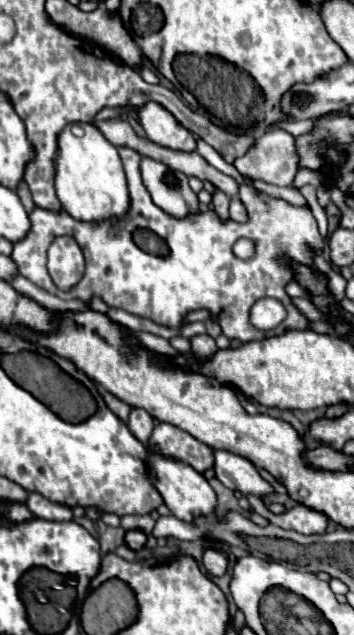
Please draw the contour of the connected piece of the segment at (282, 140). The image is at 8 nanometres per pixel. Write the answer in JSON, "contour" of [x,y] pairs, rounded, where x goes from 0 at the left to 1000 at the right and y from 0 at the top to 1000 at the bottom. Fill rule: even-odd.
{"contour":[[[763,205],[723,217],[706,239],[661,255],[678,274],[734,280],[780,293],[825,293],[842,271],[831,214],[808,205]]]}

